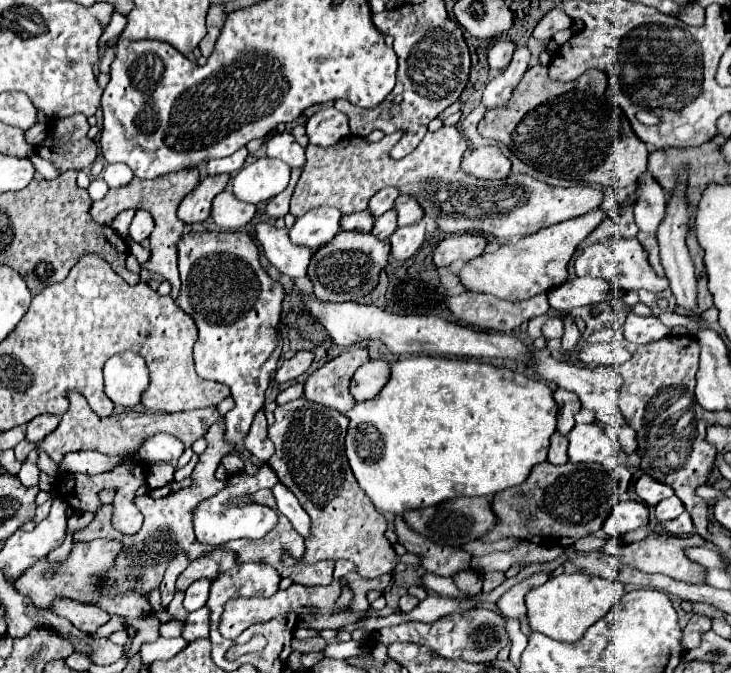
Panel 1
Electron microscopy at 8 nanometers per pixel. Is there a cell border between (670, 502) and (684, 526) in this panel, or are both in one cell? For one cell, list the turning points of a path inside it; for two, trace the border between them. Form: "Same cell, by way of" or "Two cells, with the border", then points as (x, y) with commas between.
Two cells, with the border (660, 523), (665, 521), (672, 521), (673, 519), (679, 517), (679, 515), (681, 515), (681, 513), (684, 513), (685, 511)

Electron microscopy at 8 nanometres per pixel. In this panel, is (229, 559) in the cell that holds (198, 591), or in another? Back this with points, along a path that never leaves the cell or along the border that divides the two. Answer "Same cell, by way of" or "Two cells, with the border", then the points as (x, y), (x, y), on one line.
Two cells, with the border (185, 592), (189, 588), (189, 585), (197, 581), (197, 579), (209, 578), (210, 580), (212, 580)

